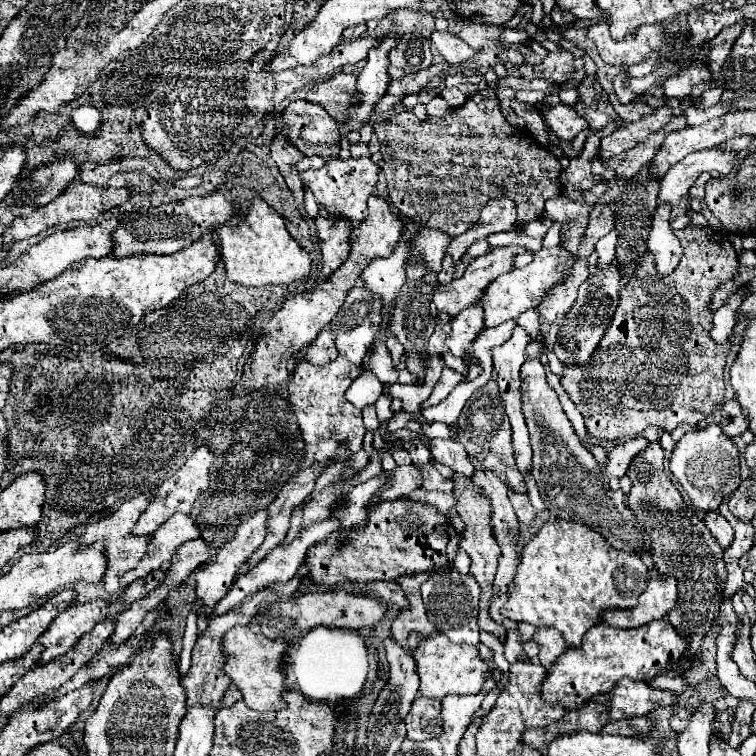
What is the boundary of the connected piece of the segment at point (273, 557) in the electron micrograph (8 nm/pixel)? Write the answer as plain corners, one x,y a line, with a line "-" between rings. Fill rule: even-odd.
331,512
329,518
325,518
325,520
321,520
321,522
315,522
313,526
309,526
309,530
301,530
293,542
289,542
289,544
285,544
285,546
273,548
255,568
251,568
245,576
241,576
241,578
231,586
231,590
227,592
227,596
221,598
219,606
207,616
207,620
211,622
213,618
217,618
217,616
221,616
221,614
225,614
225,612
229,612
229,610
233,610
233,606
239,606
247,596
251,596
251,594
263,590
265,586
271,586
271,584
277,584
277,582
289,582
289,580
297,574
297,570
301,568
301,564
305,562
305,552
307,552
307,548
313,546
313,544
317,544
317,542
321,542
325,536
329,536
329,534
335,532
335,530
337,530
337,520
333,518
333,512

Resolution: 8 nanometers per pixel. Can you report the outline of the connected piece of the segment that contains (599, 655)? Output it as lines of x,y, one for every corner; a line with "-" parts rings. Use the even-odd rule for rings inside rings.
653,620
639,628
611,628
597,624
587,630
581,648
567,648
549,668
549,678
541,682
541,698
545,702
561,702
567,710
583,706
591,696
609,692
623,676
633,680
649,680
663,674
687,654
685,640
679,638
675,628
667,620

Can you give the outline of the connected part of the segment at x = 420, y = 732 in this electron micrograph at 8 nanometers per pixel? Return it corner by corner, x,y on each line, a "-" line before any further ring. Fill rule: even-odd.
415,700
405,718
405,726
409,740
427,740
441,734
441,700

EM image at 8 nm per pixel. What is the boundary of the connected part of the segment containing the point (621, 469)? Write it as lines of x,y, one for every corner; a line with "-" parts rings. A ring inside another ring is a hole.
638,437
636,439
619,442
615,446
611,446
607,450
607,464
605,464
605,470
603,474
607,478
613,478
613,476
625,476
627,468
632,459
647,448
649,440
645,437

